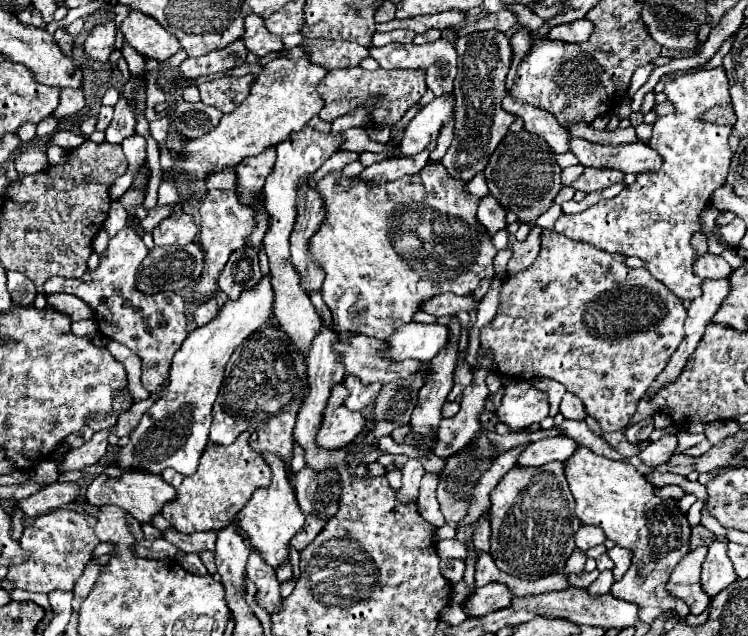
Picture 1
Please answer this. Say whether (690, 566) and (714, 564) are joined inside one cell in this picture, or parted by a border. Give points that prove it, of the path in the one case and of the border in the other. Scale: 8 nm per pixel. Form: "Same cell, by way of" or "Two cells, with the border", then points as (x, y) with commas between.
Two cells, with the border (708, 549), (706, 559), (704, 560), (704, 563), (701, 567), (700, 584), (703, 588), (703, 591), (711, 599)

